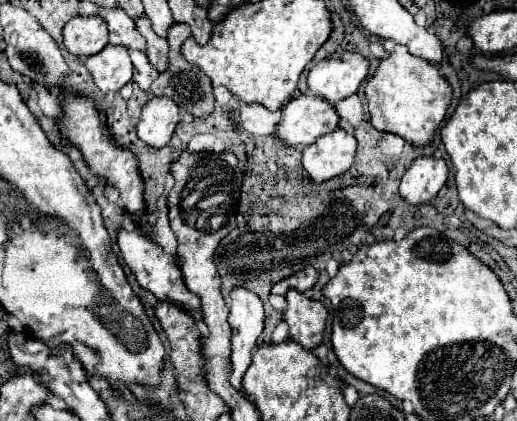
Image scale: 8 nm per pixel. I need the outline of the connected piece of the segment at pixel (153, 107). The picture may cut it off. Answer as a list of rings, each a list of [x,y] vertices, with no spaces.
[[[151,97],[141,111],[137,135],[151,147],[165,147],[179,123],[179,105],[169,97]]]

